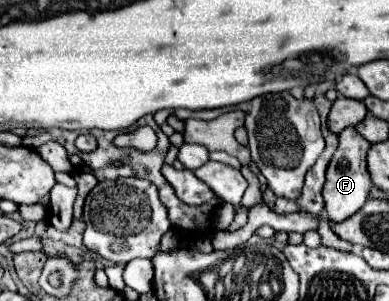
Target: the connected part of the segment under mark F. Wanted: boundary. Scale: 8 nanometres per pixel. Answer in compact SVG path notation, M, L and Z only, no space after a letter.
M347 127L339 133L339 147L327 167L325 185L323 185L325 211L333 223L341 223L341 221L349 219L351 215L355 215L365 205L365 201L369 197L369 191L373 187L371 177L367 173L367 163L365 163L369 145L371 143L367 139L361 139L361 135L357 135L355 127Z

